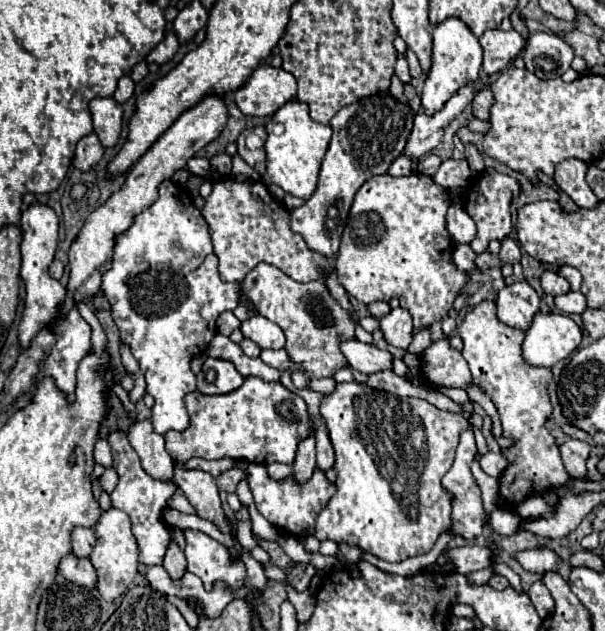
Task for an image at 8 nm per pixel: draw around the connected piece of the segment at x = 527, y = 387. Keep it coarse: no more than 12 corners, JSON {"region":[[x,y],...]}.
{"region":[[480,302],[456,332],[492,398],[508,466],[498,508],[570,480],[544,428],[552,370],[526,364],[524,332]]}

